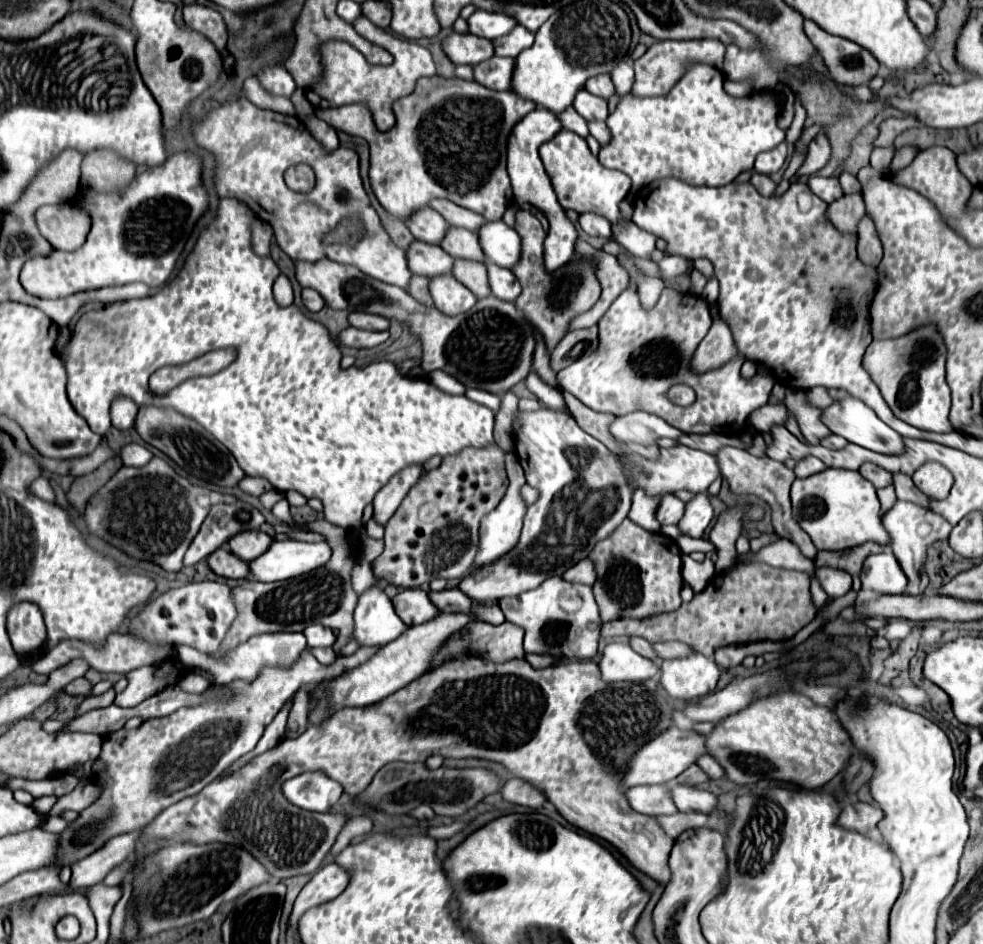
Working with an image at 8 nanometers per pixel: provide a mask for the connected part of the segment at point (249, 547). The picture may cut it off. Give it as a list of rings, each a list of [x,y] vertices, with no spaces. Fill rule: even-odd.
[[[253,530],[253,532],[239,532],[237,536],[233,536],[233,540],[229,540],[227,548],[241,560],[251,562],[257,556],[261,556],[269,544],[271,544],[271,536],[267,536],[261,530]]]

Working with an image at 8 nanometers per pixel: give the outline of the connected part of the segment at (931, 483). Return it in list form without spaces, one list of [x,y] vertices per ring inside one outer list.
[[[927,462],[913,474],[913,482],[931,500],[943,500],[945,496],[949,496],[953,476],[949,470],[945,470],[945,466],[937,462]]]

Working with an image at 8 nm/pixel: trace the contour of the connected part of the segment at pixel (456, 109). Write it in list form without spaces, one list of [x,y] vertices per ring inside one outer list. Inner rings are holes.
[[[421,78],[415,86],[415,90],[409,96],[403,96],[395,100],[393,112],[395,112],[395,126],[387,132],[379,132],[373,124],[372,114],[367,112],[363,104],[351,104],[351,106],[339,106],[329,110],[317,110],[317,118],[323,118],[329,126],[335,130],[361,136],[367,140],[371,150],[371,168],[369,168],[369,180],[373,194],[381,202],[381,206],[401,220],[407,220],[407,216],[423,206],[429,204],[433,198],[447,198],[455,202],[457,206],[463,206],[467,210],[473,210],[487,220],[501,220],[507,206],[513,200],[509,174],[505,168],[505,146],[507,138],[513,130],[513,126],[531,110],[537,106],[529,100],[519,98],[511,90],[495,92],[489,90],[473,80],[461,80],[461,78]],[[435,96],[451,96],[451,102],[435,102]]]

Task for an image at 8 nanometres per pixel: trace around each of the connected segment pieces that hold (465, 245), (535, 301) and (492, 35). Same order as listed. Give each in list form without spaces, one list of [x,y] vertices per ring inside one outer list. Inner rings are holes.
[[[451,226],[449,236],[445,236],[445,240],[441,240],[441,248],[445,252],[449,252],[453,258],[483,262],[483,250],[479,246],[479,238],[475,232]]]
[[[523,210],[523,212],[517,212],[513,228],[521,236],[521,260],[517,262],[517,268],[511,268],[521,284],[521,296],[517,296],[515,306],[523,310],[525,318],[529,318],[537,330],[541,330],[547,348],[555,348],[555,344],[565,336],[567,324],[571,322],[571,318],[589,310],[599,298],[601,288],[595,278],[593,262],[587,258],[579,258],[575,254],[573,260],[567,266],[563,266],[559,272],[547,274],[543,270],[545,232],[541,222],[531,212]]]
[[[475,10],[469,20],[469,32],[487,40],[495,40],[499,36],[505,36],[517,22],[511,16],[505,14],[495,14],[487,10]]]

